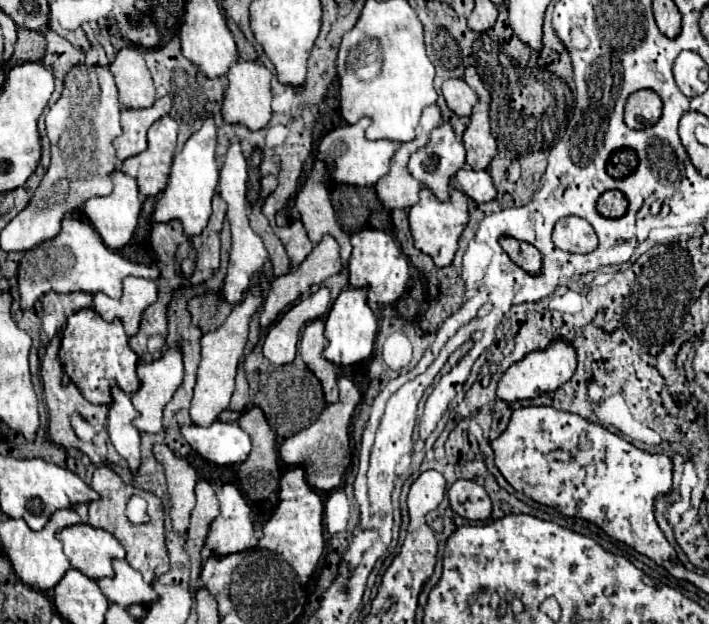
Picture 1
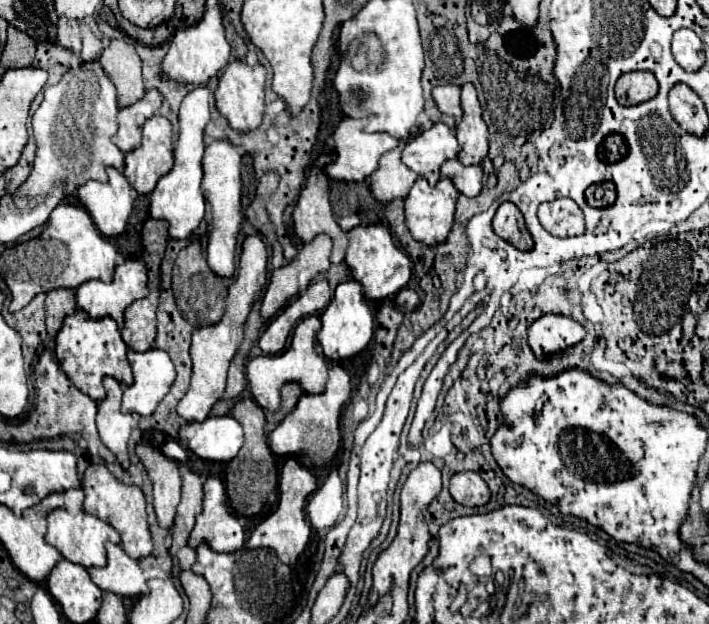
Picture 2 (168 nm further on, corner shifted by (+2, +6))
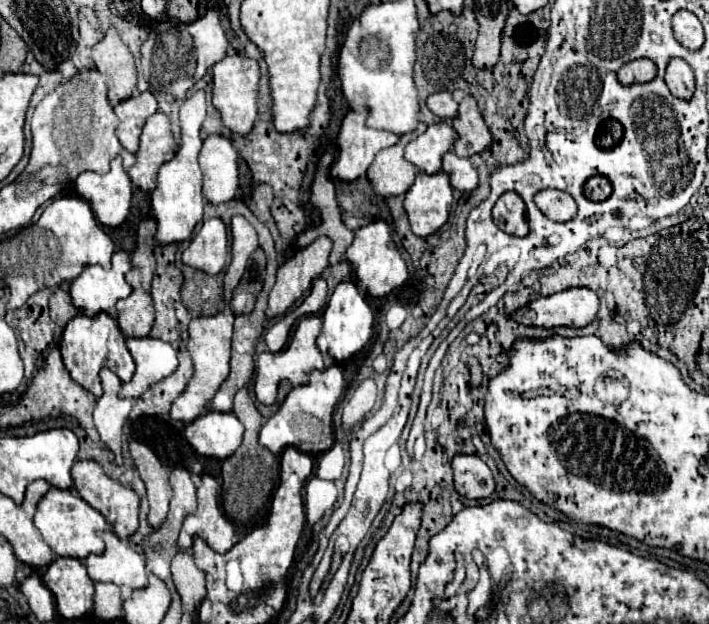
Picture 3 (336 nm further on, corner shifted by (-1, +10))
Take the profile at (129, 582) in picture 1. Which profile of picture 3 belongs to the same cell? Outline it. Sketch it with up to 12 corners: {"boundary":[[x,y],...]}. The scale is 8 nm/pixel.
{"boundary":[[113,532],[85,558],[93,582],[147,586],[145,558]]}

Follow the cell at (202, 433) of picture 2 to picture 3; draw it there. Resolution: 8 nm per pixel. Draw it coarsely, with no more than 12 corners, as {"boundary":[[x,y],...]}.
{"boundary":[[209,410],[185,426],[197,454],[223,460],[241,446],[233,412]]}

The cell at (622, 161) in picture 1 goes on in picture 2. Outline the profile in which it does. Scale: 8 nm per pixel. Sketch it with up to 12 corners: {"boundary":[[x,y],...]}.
{"boundary":[[604,134],[596,146],[600,162],[620,162],[628,154],[624,134]]}

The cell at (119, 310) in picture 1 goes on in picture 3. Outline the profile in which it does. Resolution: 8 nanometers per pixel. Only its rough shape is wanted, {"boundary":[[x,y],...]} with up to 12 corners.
{"boundary":[[123,250],[109,270],[87,266],[71,282],[73,304],[87,316],[115,318],[133,286]]}

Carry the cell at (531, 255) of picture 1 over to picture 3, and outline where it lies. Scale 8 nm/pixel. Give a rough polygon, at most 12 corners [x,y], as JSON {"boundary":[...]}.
{"boundary":[[505,192],[493,220],[511,236],[529,234],[525,202]]}

